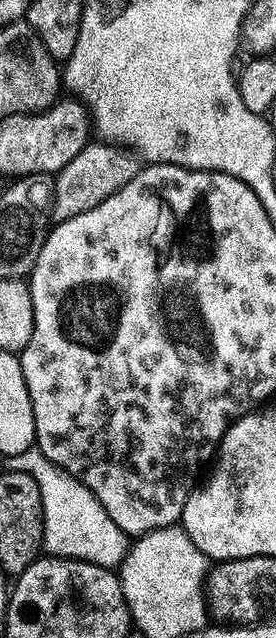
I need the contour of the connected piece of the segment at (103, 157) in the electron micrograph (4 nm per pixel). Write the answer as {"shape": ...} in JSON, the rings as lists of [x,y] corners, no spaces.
{"shape":[[[100,141],[88,143],[81,149],[80,154],[70,160],[55,176],[50,209],[48,205],[49,220],[58,224],[91,210],[108,195],[114,194],[124,183],[128,183],[137,170],[137,160],[127,150]]]}

